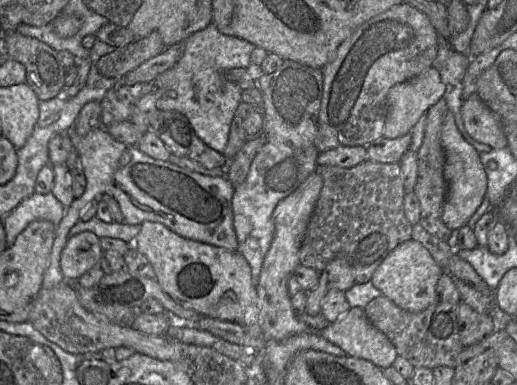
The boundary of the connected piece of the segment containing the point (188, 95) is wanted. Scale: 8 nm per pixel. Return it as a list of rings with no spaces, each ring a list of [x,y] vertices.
[[[211,23],[203,30],[191,34],[183,42],[183,53],[177,63],[154,80],[154,90],[160,92],[158,110],[174,110],[184,114],[197,136],[210,148],[224,153],[229,140],[231,123],[242,102],[242,89],[225,79],[224,73],[235,68],[251,66],[252,43],[218,31]]]

